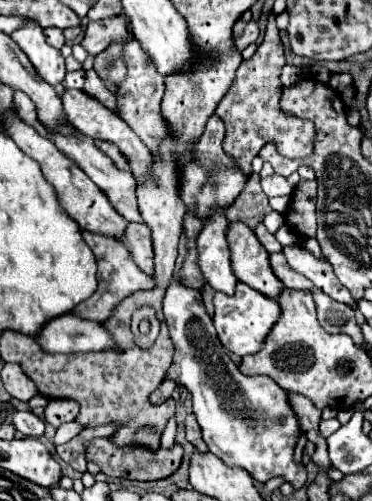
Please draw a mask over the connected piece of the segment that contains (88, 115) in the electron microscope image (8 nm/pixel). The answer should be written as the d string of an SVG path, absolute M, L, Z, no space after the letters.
M66 89L62 93L62 103L64 103L64 115L66 115L68 123L72 123L82 135L86 135L90 139L106 139L106 141L112 141L120 147L120 151L128 157L128 161L132 165L132 175L138 181L148 173L150 163L152 163L152 153L146 149L146 145L138 139L138 135L134 135L132 129L118 115L108 111L100 101L82 93L80 89Z

